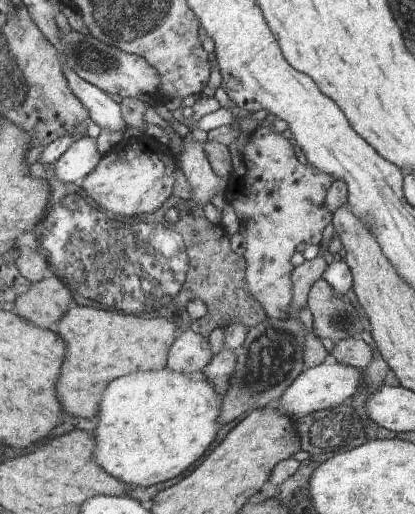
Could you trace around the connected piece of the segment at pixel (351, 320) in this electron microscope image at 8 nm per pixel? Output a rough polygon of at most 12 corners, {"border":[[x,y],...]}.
{"border":[[318,280],[309,295],[313,330],[334,343],[358,338],[362,311]]}

